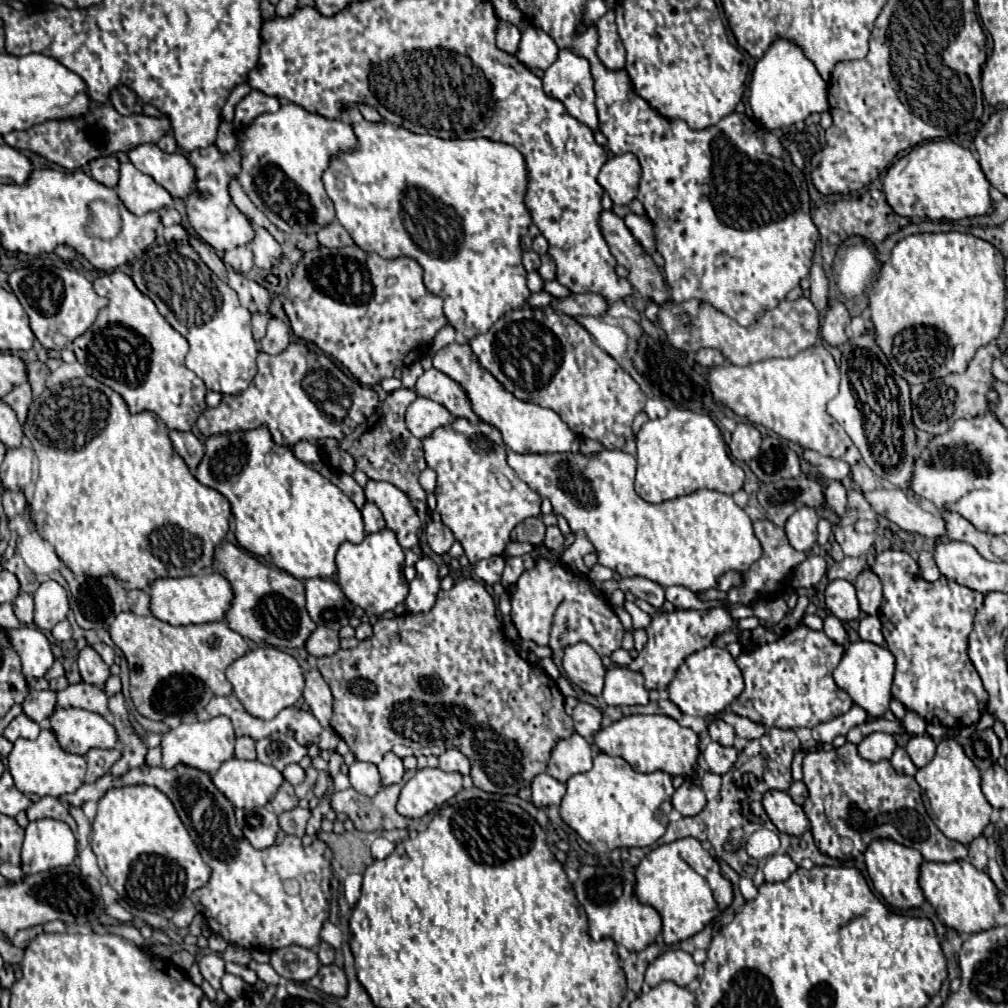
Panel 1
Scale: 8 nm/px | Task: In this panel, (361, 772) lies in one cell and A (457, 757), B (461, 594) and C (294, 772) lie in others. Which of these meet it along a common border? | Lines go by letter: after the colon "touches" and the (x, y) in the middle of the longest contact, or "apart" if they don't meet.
A: apart
B: touches (366, 761)
C: apart

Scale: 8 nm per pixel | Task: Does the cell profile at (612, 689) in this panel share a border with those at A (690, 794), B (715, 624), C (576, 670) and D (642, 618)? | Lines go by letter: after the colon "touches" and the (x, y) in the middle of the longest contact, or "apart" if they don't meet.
A: apart
B: touches (642, 674)
C: touches (603, 683)
D: apart

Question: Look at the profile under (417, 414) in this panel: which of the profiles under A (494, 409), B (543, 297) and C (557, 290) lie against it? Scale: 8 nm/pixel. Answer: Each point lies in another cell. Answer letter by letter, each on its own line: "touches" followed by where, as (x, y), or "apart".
A: apart
B: apart
C: apart

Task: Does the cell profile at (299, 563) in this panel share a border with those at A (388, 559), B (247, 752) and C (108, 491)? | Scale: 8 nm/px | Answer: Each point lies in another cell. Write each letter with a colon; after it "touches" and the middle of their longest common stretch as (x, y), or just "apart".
A: touches (341, 544)
B: apart
C: touches (217, 491)

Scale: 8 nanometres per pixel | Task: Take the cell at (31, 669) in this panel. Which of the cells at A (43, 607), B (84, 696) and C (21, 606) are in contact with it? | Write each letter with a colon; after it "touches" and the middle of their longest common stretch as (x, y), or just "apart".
A: touches (41, 629)
B: apart
C: touches (27, 625)

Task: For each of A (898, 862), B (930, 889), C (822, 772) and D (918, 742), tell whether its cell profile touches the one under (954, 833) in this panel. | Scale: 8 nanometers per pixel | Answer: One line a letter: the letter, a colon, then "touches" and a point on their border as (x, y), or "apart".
A: apart
B: apart
C: touches (931, 818)
D: touches (931, 758)

